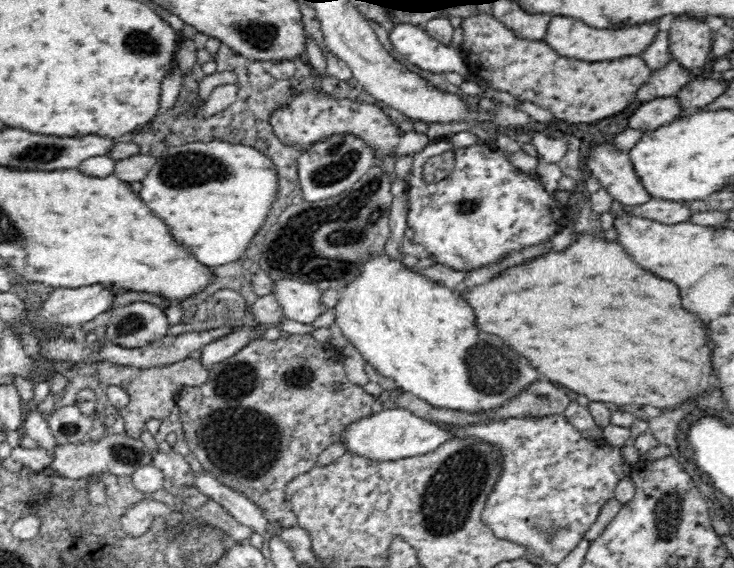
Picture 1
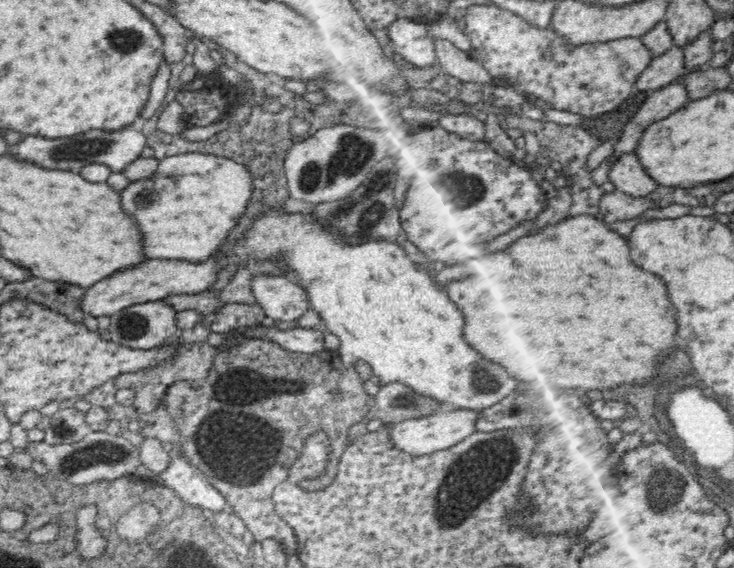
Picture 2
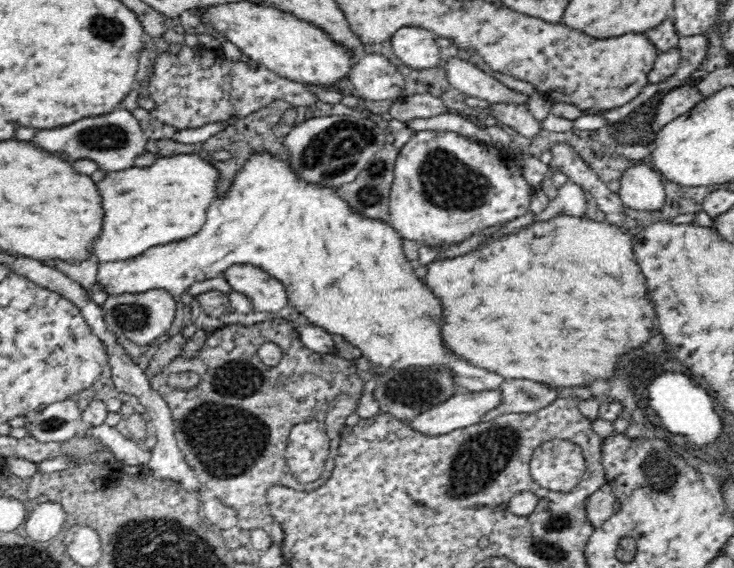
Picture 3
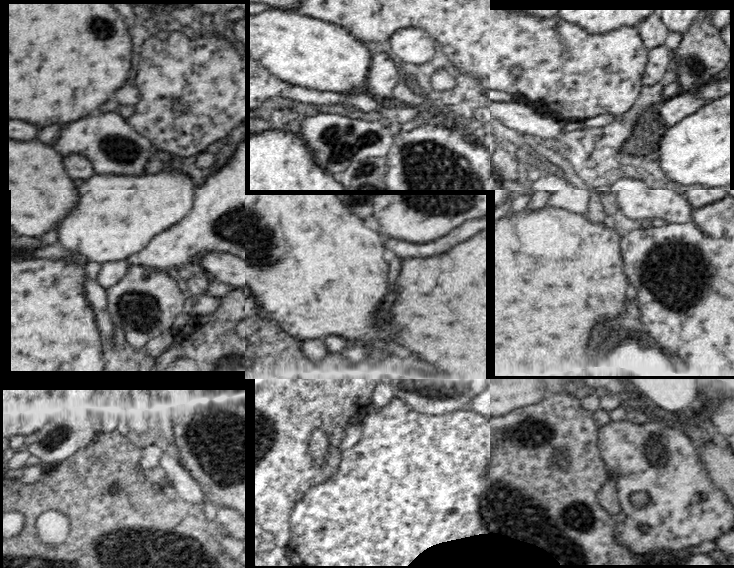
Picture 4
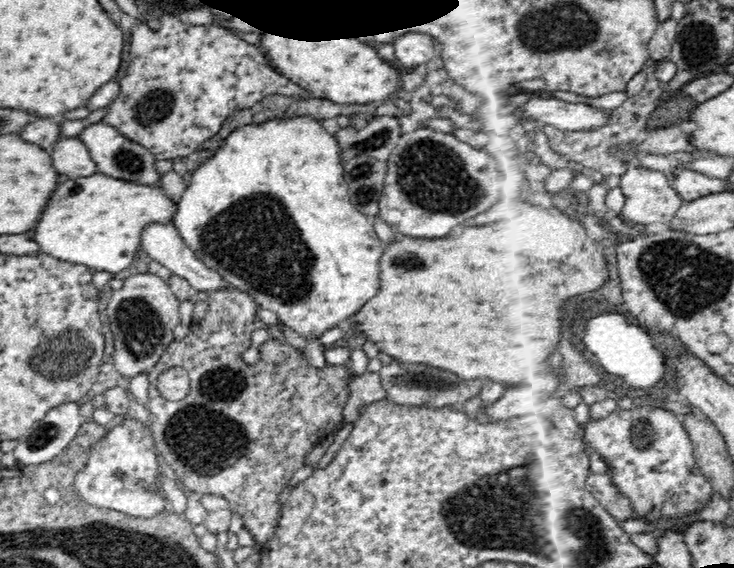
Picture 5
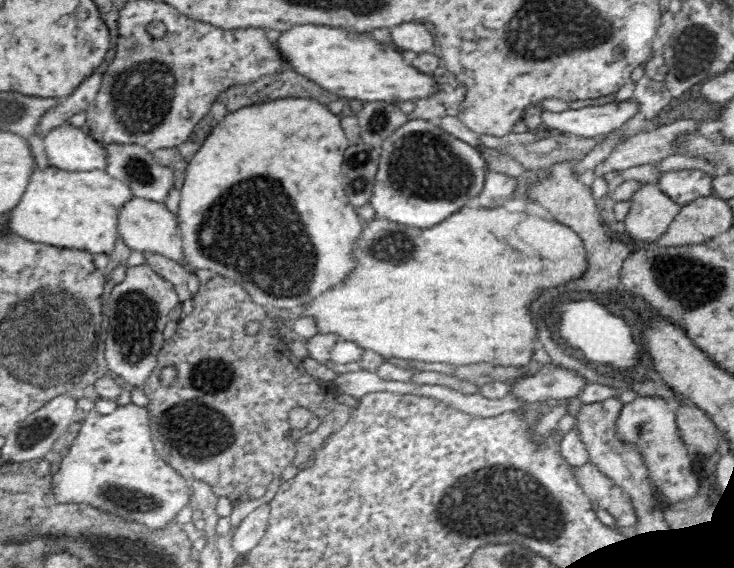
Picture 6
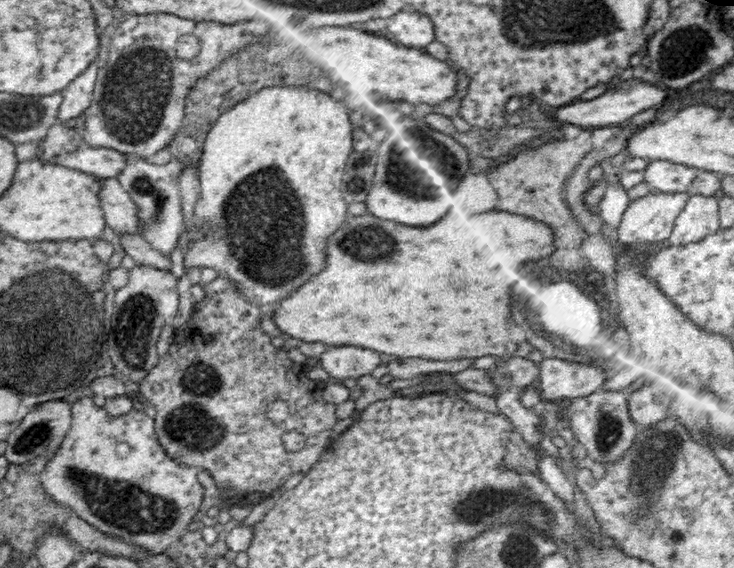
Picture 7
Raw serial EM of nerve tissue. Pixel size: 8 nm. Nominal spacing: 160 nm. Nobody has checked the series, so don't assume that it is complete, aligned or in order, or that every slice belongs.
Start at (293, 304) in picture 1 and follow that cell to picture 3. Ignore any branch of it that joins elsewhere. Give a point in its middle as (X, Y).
(268, 294)

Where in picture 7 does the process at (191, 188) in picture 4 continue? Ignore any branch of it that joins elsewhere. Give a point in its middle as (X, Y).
(51, 204)

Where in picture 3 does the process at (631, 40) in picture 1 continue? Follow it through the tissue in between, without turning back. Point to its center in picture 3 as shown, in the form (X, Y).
(594, 11)

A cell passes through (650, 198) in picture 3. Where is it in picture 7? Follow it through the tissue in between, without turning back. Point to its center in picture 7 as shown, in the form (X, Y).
(650, 219)

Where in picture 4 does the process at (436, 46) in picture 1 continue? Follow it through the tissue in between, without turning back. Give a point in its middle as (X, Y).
(415, 47)

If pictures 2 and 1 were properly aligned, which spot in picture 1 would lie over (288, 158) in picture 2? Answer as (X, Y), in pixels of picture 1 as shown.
(284, 152)

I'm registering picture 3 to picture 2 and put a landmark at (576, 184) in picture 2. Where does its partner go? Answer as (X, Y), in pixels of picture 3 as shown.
(580, 190)

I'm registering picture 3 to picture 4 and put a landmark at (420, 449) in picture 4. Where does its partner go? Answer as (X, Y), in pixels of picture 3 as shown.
(403, 451)

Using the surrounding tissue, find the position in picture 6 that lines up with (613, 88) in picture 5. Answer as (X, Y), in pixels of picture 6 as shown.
(615, 94)

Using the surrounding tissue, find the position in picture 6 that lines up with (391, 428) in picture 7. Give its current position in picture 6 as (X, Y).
(387, 425)

